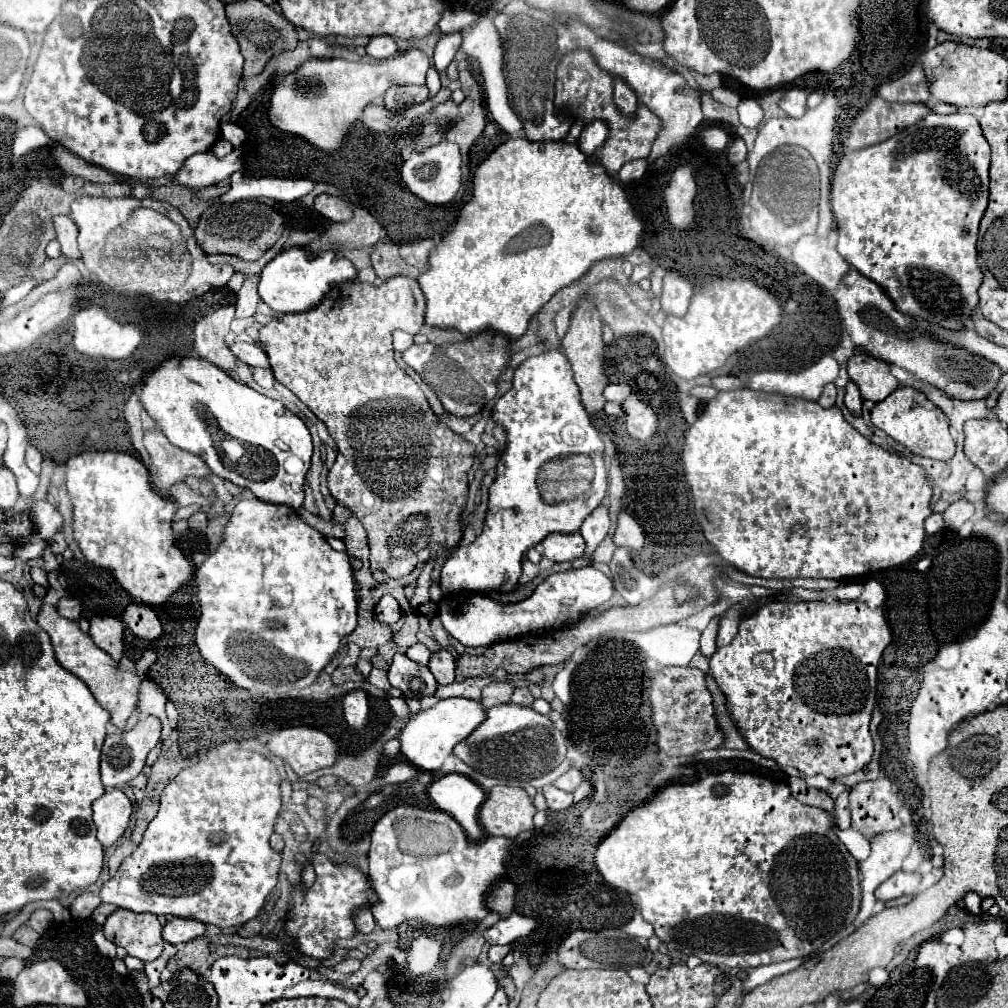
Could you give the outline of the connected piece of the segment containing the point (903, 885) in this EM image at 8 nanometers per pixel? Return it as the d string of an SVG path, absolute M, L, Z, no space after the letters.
M897 871L895 875L891 875L887 881L883 881L877 887L875 897L879 901L889 901L889 899L897 899L897 897L903 897L903 895L913 895L913 893L919 891L919 883L921 883L919 873Z

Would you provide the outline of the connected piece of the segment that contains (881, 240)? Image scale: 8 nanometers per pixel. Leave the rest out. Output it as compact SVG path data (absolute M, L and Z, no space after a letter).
M955 111L951 115L929 113L929 117L923 117L921 121L917 121L917 125L911 125L909 129L903 129L893 139L887 139L873 147L845 153L831 177L831 211L839 225L839 245L837 245L839 253L859 273L863 273L865 277L879 283L885 289L885 293L889 297L893 297L897 311L901 311L905 315L929 319L947 329L961 329L965 325L965 321L961 321L961 319L967 317L967 321L969 321L977 313L977 303L979 303L977 291L983 281L983 273L977 263L977 231L979 231L979 221L985 213L987 197L989 197L989 189L987 189L989 187L989 161L991 161L991 149L983 137L979 121L971 113L963 113L963 111Z

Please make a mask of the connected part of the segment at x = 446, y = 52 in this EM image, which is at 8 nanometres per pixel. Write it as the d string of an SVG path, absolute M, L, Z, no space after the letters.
M451 33L451 35L441 35L439 43L435 45L435 55L433 55L433 61L435 61L435 69L439 73L445 73L449 63L455 59L455 53L459 51L461 47L461 33Z

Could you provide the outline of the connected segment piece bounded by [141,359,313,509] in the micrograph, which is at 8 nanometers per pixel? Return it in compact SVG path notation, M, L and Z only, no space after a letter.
M169 359L145 379L141 403L147 409L147 413L155 419L163 435L175 447L199 455L217 477L227 479L239 487L251 489L253 495L265 503L289 505L293 509L301 507L303 483L311 463L313 445L305 423L289 409L285 409L281 401L273 401L237 383L231 375L227 375L225 371L217 369L215 365L203 359Z

